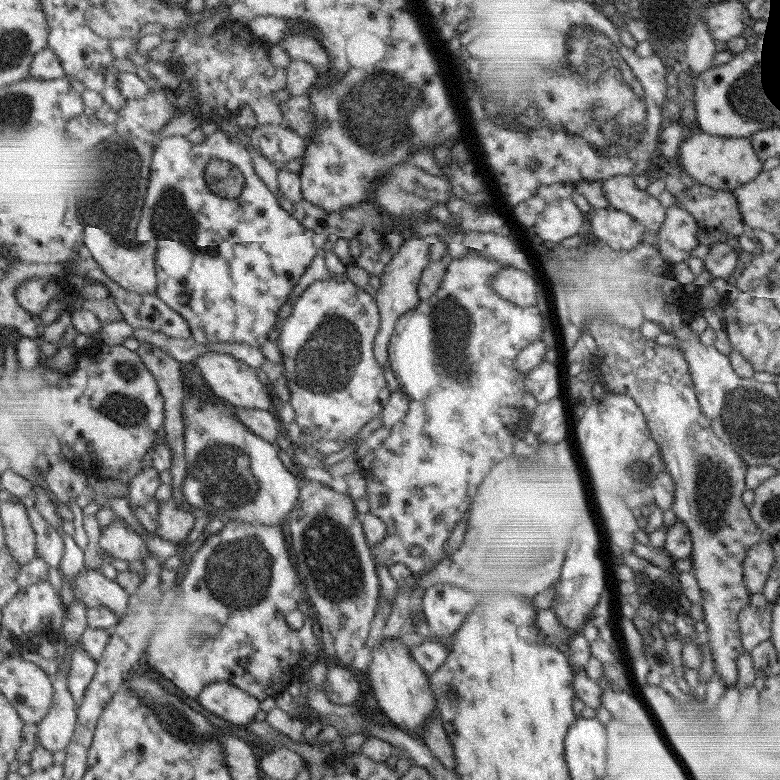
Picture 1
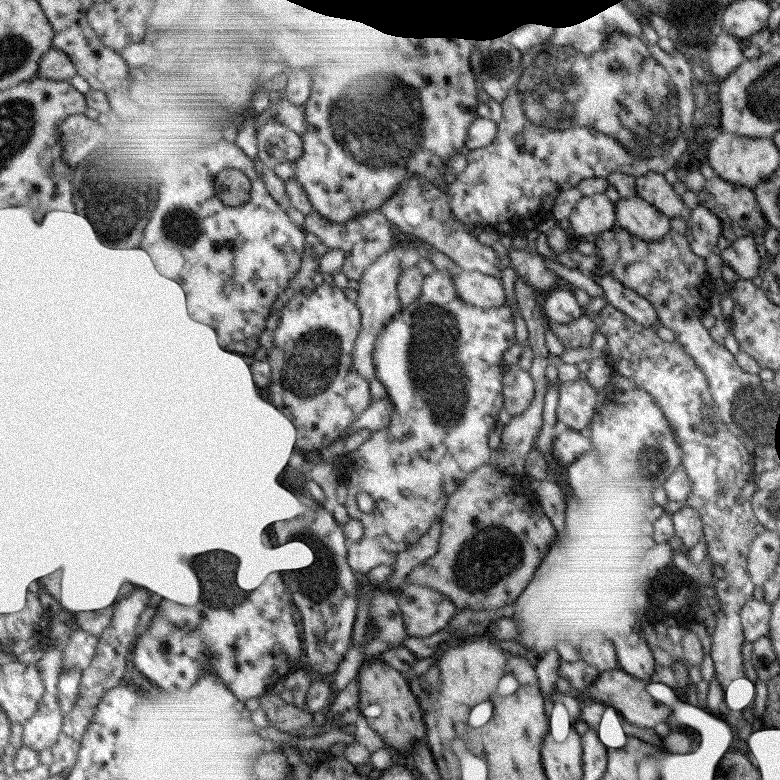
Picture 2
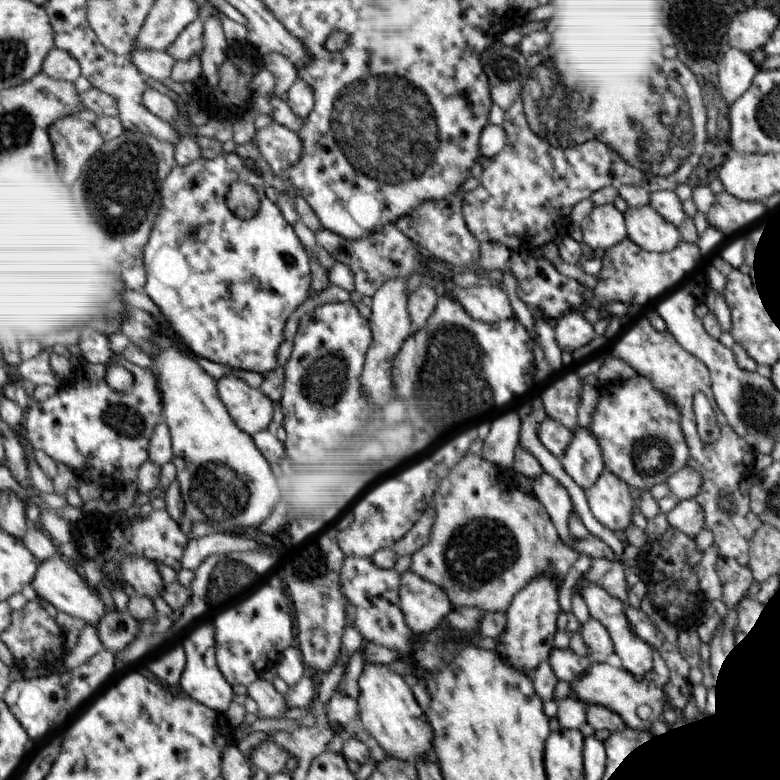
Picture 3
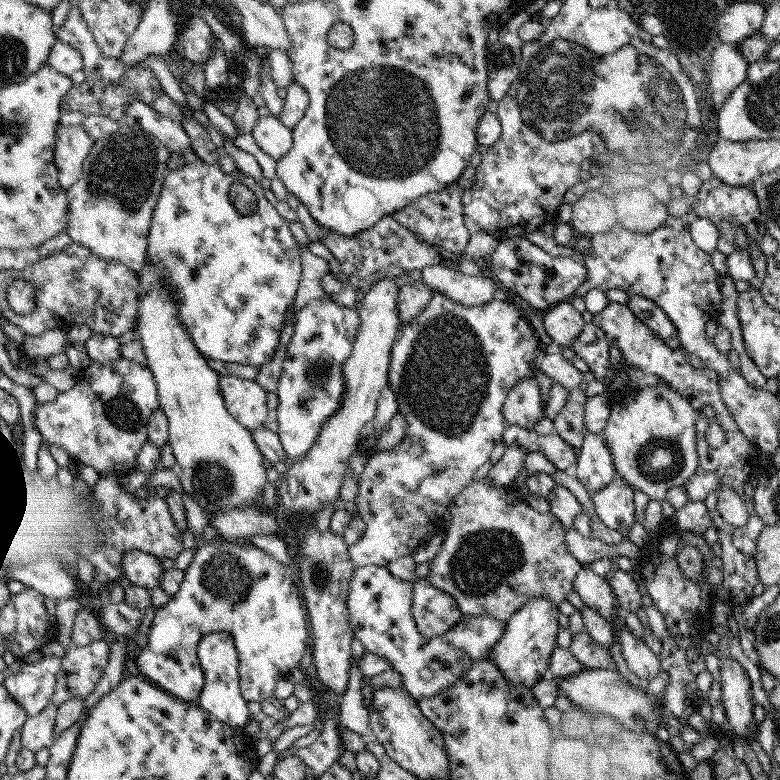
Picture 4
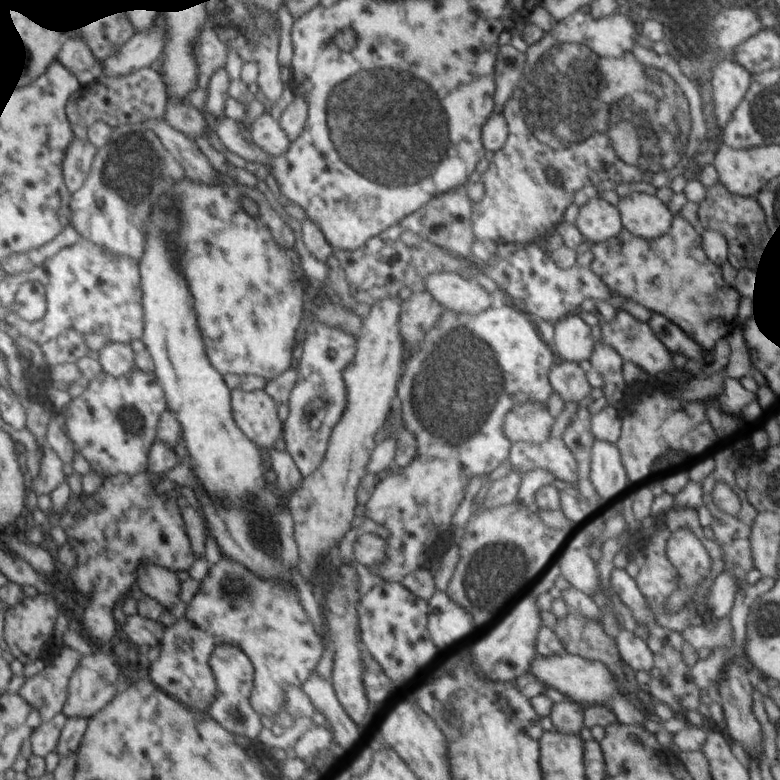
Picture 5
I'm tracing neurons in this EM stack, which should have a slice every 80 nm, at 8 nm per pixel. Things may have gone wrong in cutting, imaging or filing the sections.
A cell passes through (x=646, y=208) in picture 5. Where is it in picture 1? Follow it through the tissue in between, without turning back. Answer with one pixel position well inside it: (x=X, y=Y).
(x=616, y=229)

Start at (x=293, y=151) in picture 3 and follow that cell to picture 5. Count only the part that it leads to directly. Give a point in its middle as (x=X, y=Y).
(x=271, y=134)

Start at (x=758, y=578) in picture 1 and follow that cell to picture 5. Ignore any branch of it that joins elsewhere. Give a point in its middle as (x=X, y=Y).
(x=766, y=530)

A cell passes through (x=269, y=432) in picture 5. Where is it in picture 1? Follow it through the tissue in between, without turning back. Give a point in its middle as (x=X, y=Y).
(x=230, y=380)

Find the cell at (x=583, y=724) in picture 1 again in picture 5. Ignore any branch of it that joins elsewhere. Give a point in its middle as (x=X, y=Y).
(x=561, y=760)

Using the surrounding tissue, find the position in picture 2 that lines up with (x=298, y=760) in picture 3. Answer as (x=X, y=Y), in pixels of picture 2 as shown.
(x=306, y=771)

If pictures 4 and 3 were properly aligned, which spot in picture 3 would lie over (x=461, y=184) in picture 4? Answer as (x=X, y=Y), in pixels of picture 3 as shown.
(x=469, y=194)

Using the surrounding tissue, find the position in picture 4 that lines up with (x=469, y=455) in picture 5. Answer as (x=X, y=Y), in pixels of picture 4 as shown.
(x=462, y=446)

